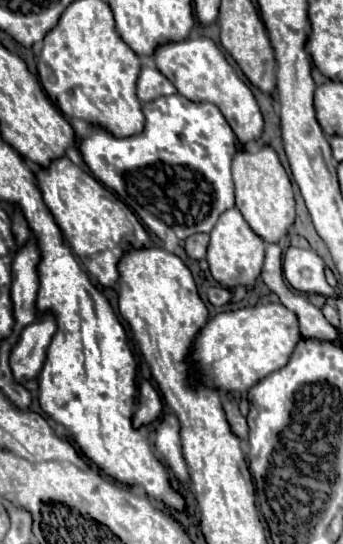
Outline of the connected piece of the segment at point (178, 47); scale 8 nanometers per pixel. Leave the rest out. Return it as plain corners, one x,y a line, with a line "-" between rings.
188,37
184,41
174,41
174,43
164,43
158,45
154,55
152,55
156,67
166,75
166,79
172,81
176,91
190,101
210,101
214,103
230,127
234,129
236,137
240,143
248,143
260,137
264,121
262,113
258,109
258,103
252,95
252,91
246,87
246,83
236,75
232,65
226,61
224,53
216,47
212,39
206,37

